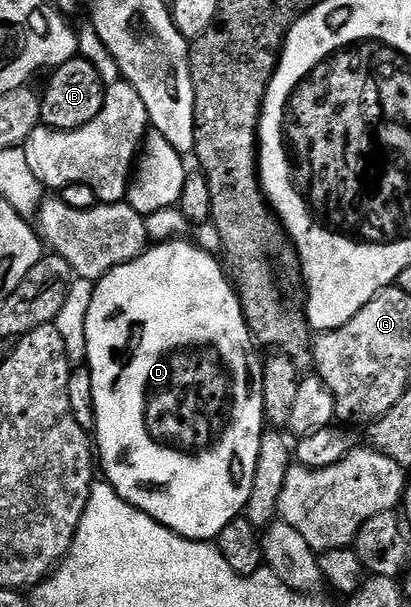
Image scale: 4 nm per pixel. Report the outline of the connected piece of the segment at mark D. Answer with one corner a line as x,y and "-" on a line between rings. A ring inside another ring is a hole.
176,238
156,243
148,247
143,255
135,260
130,260
128,264
117,266
109,274
102,276
94,285
95,293
91,296
91,301
87,304
87,317
83,320
83,336
87,339
87,360
86,367
91,370
93,378
93,402
95,403
95,431
94,439
97,441
97,456
103,459
103,472
106,483
115,487
115,492
125,502
129,502
133,507
144,512
149,518
153,518
159,524
164,524
171,532
176,532
179,536
184,536
186,540
197,540
200,542
214,541
229,526
229,522
240,519
244,515
247,503
249,502
249,490
253,490
253,474
257,474
257,450
261,450
261,438
265,431
265,421
263,419
263,373
261,371
260,357
255,357
256,341
253,339
247,319
243,316
243,307
239,301
239,294
235,291
224,265
218,259
214,260
203,248
198,248
195,244
190,244
190,239

